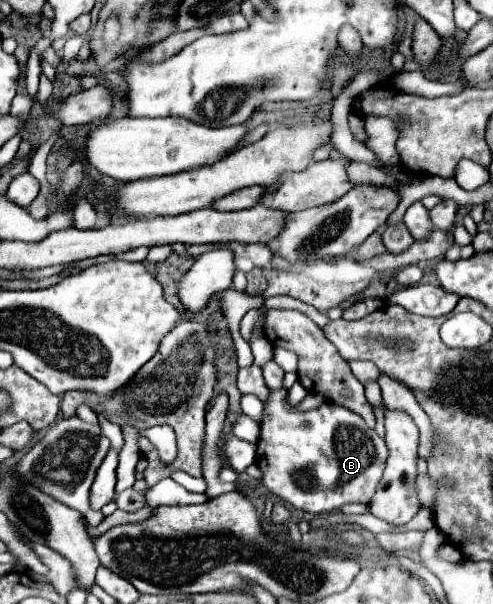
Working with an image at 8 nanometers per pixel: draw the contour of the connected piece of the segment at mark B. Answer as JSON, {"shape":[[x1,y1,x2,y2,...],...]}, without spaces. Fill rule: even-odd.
{"shape":[[272,390,264,404,264,418,260,428,262,434,258,440,256,464,264,472,262,482,274,496,288,502,292,508,310,514,330,514,338,512,344,504,368,504,372,500,372,494,376,492,376,486,384,474,388,448,384,438,368,428,358,414,330,402,324,402,322,406,308,412,294,412,292,406,286,404,286,390]]}

